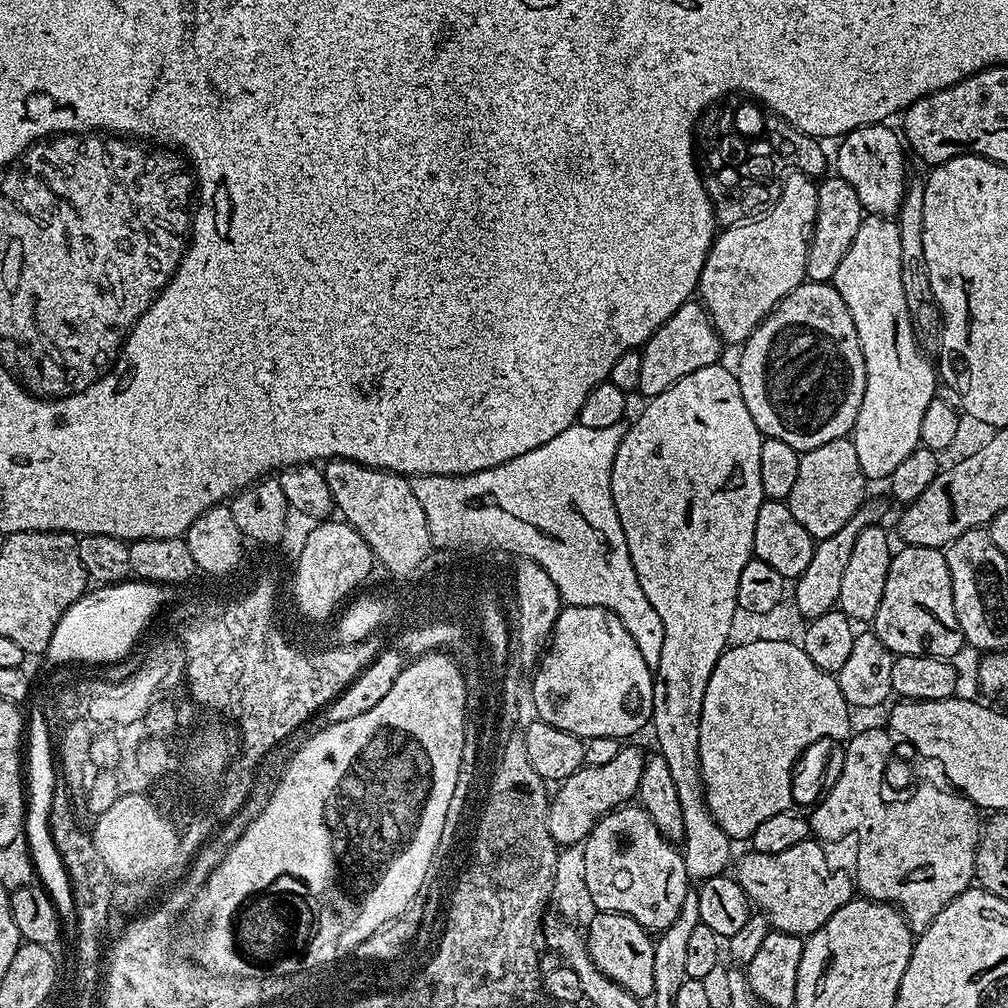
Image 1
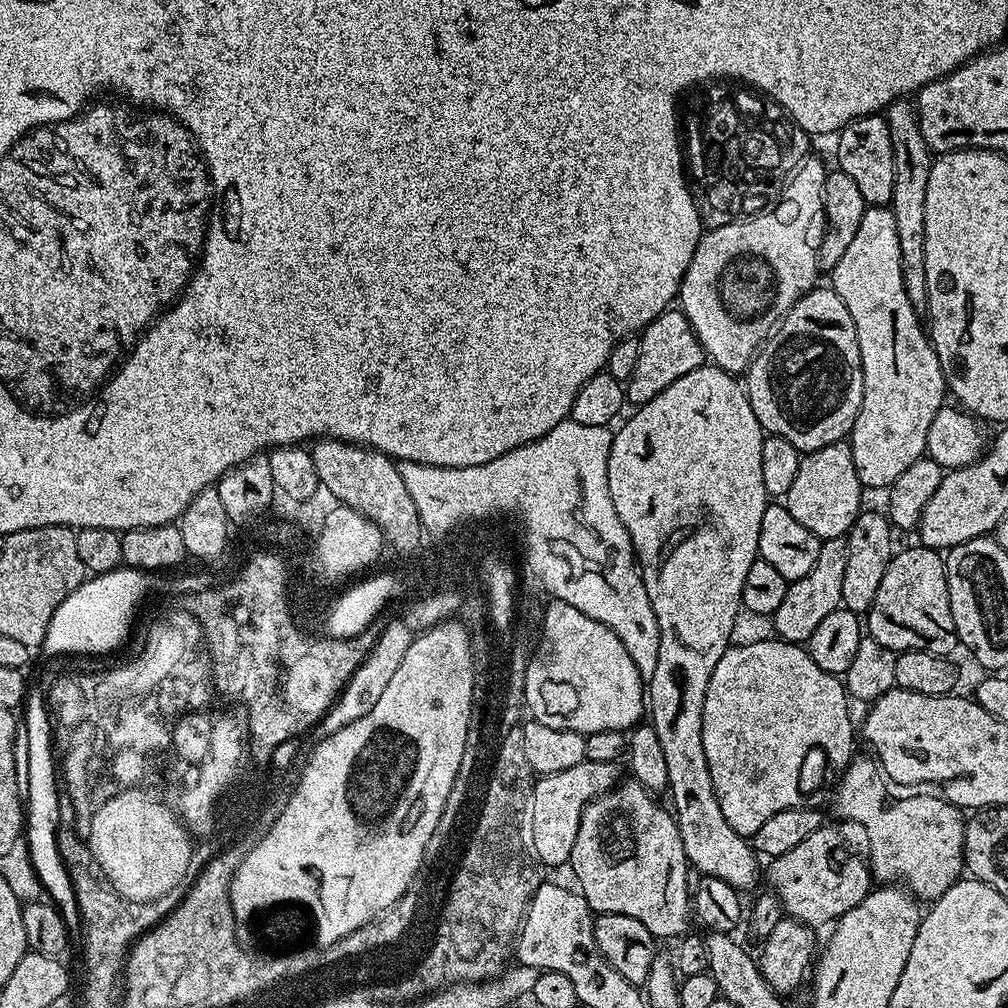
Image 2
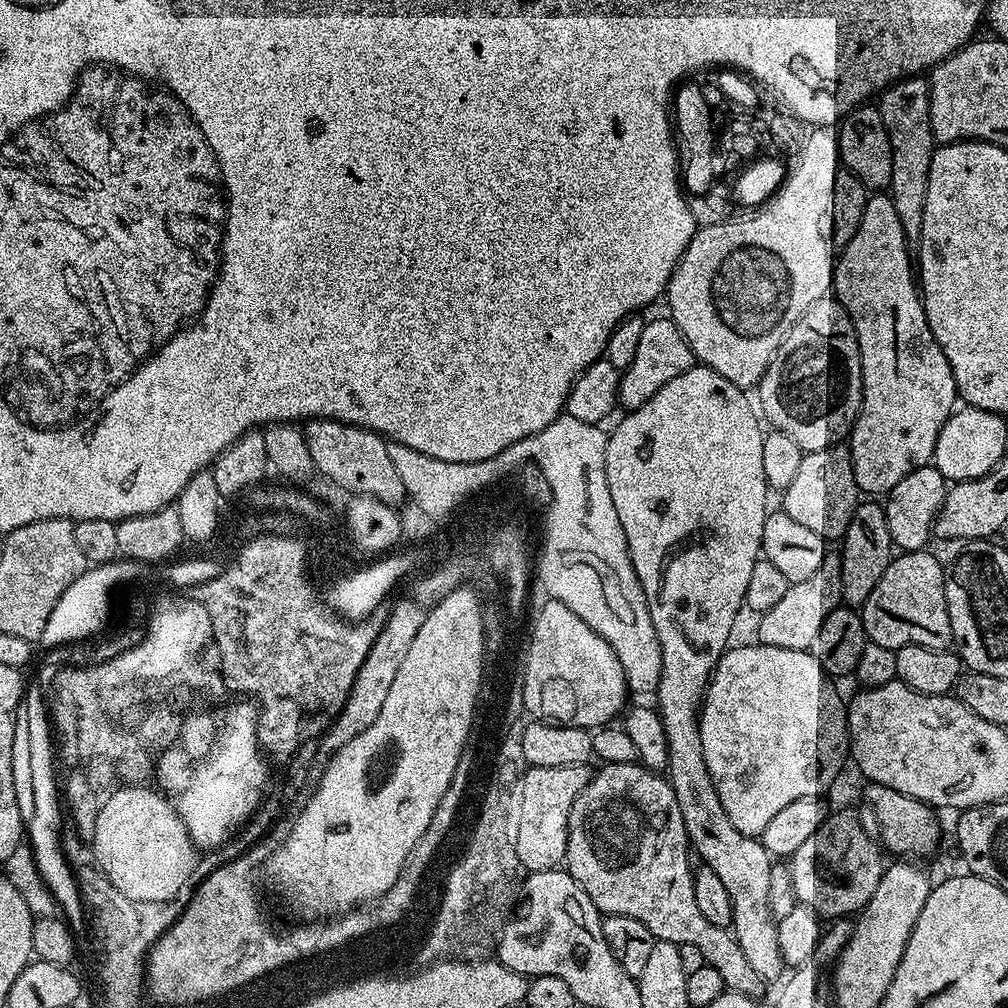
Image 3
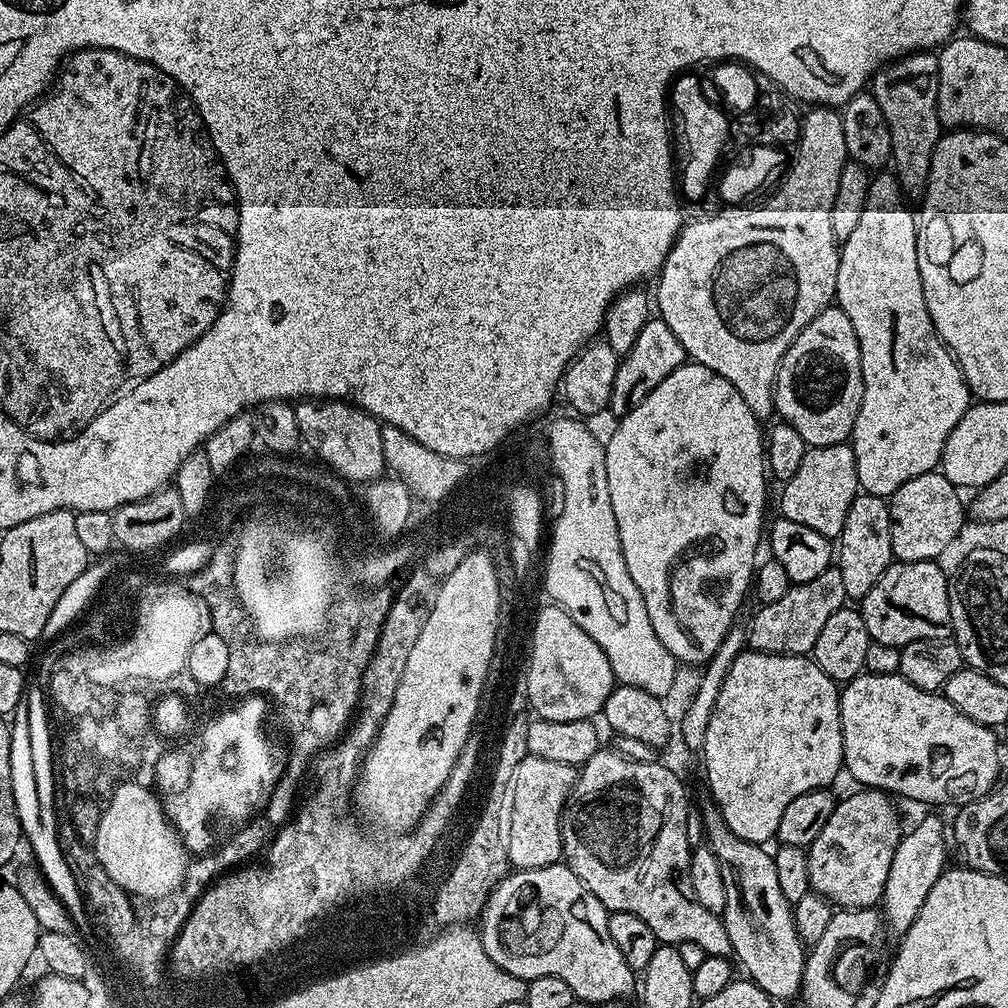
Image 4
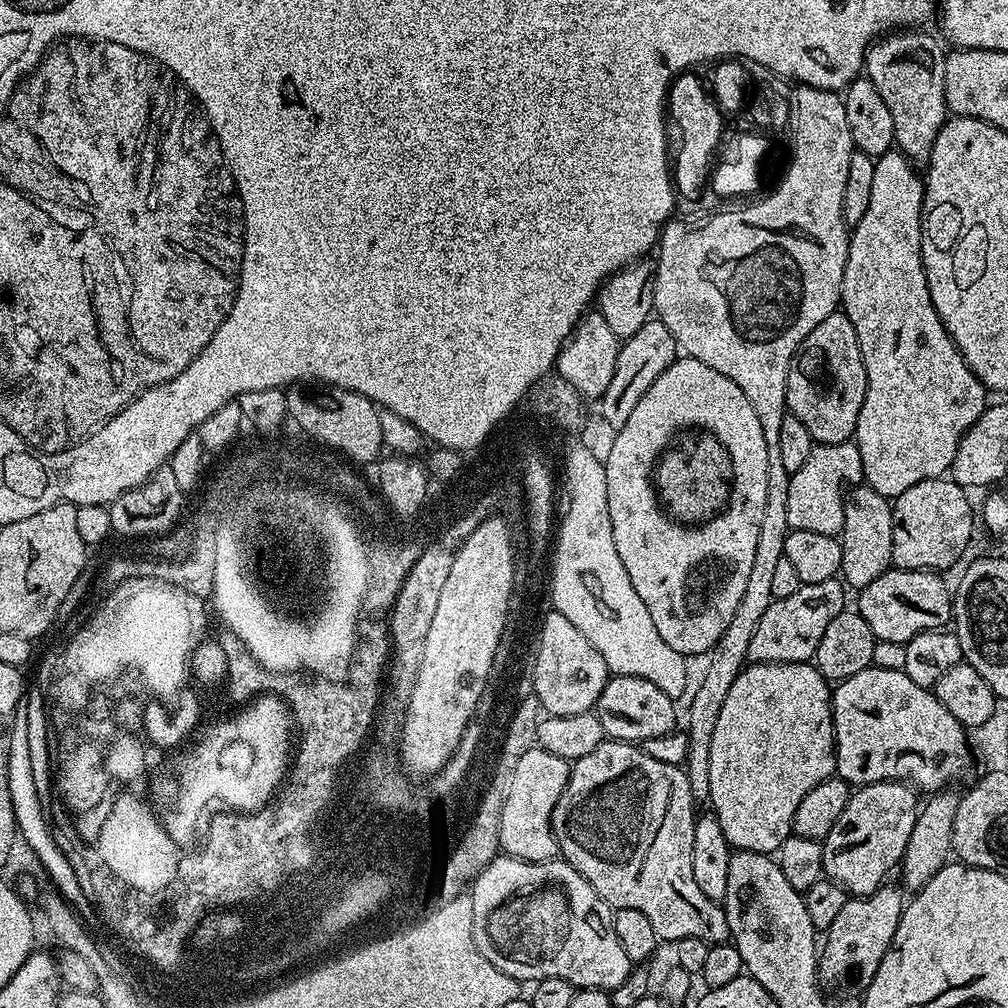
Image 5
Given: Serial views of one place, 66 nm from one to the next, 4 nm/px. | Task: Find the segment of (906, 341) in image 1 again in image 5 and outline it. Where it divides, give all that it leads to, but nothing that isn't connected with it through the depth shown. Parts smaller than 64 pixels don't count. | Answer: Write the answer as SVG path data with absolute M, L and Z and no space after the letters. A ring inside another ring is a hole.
M898 150L875 157L874 179L866 214L851 229L840 304L850 318L864 359L868 385L858 414L854 442L862 454L863 483L895 498L923 480L943 477L954 462L964 431L984 412L986 389L962 358L946 326L934 310L920 257L920 216L924 212L924 180L917 165Z

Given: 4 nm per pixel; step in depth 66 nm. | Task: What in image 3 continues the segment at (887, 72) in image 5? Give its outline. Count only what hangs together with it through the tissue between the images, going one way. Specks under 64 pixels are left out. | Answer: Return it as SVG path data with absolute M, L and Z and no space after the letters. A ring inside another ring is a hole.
M917 74L901 78L888 85L878 96L878 107L886 134L890 138L892 151L892 177L888 183L894 210L909 245L919 245L922 234L922 214L926 210L926 186L930 182L930 162L938 147L938 141L932 136L930 126L930 94L928 81Z

